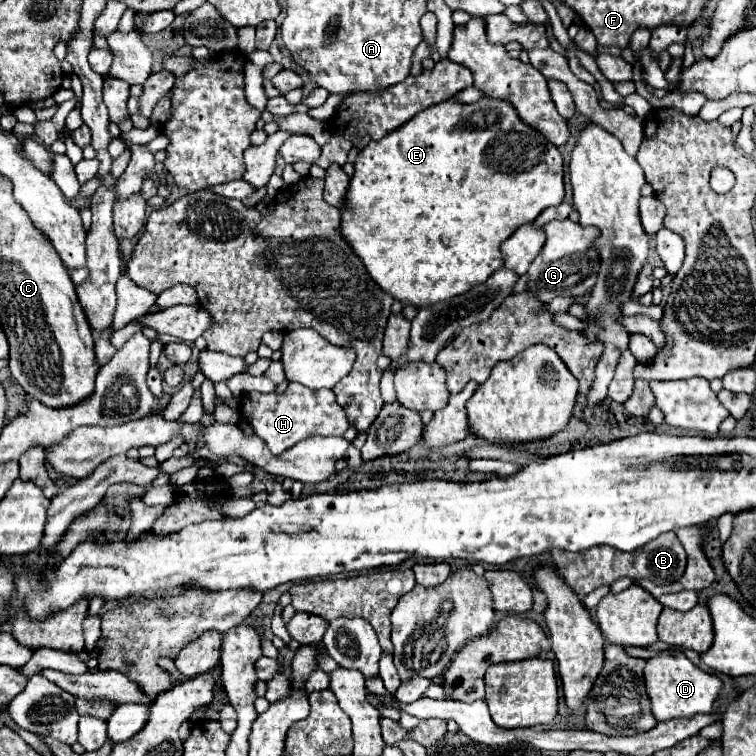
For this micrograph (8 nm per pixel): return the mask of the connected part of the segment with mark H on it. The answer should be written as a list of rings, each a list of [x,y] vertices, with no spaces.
[[[294,382],[282,394],[250,392],[240,396],[240,414],[250,422],[254,434],[268,444],[272,454],[282,454],[284,450],[310,436],[342,436],[348,430],[348,418],[336,404],[332,390],[310,390]]]

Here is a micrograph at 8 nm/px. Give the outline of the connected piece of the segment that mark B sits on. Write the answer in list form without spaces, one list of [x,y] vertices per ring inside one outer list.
[[[674,532],[660,534],[660,538],[644,544],[640,550],[634,550],[632,554],[624,554],[620,550],[612,550],[612,546],[592,546],[588,550],[582,550],[580,554],[572,554],[566,550],[552,550],[552,560],[558,568],[558,572],[564,576],[564,580],[572,586],[572,590],[584,598],[592,590],[596,590],[602,584],[612,584],[614,580],[628,576],[632,580],[636,578],[648,578],[654,584],[672,584],[682,578],[686,568],[686,552],[676,538]]]

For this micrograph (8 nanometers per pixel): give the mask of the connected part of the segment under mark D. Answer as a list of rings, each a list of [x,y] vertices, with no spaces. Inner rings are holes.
[[[664,650],[658,656],[646,660],[644,684],[648,698],[652,702],[652,714],[658,722],[674,718],[692,718],[694,714],[708,714],[718,700],[722,690],[722,680],[708,670],[692,664],[682,650]]]

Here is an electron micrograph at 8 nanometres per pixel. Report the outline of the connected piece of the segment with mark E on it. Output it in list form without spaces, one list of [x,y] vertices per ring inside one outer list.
[[[482,98],[474,104],[464,104],[458,100],[446,100],[436,106],[430,106],[428,110],[416,114],[412,120],[408,120],[404,126],[394,130],[394,134],[384,136],[380,142],[370,142],[356,158],[354,164],[356,172],[350,182],[350,190],[346,196],[346,208],[342,210],[342,232],[348,238],[348,244],[356,254],[362,258],[366,270],[372,274],[374,282],[394,296],[394,300],[412,304],[416,308],[420,306],[432,306],[436,302],[444,302],[456,294],[468,292],[472,286],[484,282],[490,274],[500,270],[504,266],[504,258],[500,252],[500,246],[504,240],[508,240],[516,228],[520,228],[526,222],[532,222],[538,218],[538,214],[548,208],[556,206],[564,200],[564,162],[558,152],[558,148],[548,142],[536,128],[528,126],[520,120],[518,112],[510,102],[498,100],[498,98]]]

